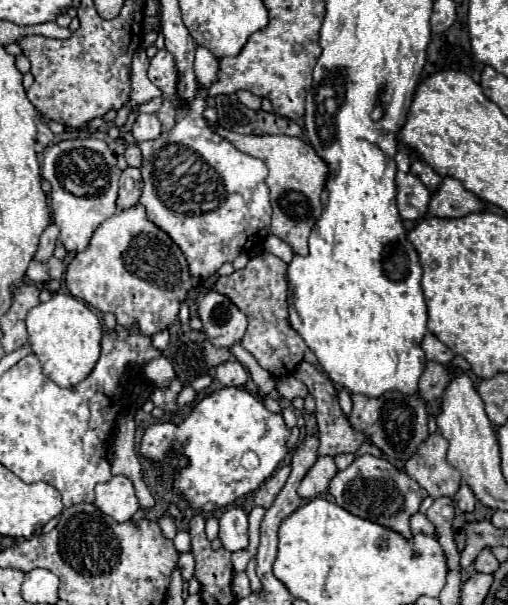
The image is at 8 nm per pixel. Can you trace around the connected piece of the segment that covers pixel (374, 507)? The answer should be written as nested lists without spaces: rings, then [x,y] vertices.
[[[371,454],[357,456],[349,468],[339,470],[329,484],[329,494],[347,512],[387,526],[407,538],[411,538],[409,518],[419,510],[421,500],[427,496],[427,492],[411,476],[397,470],[385,458],[375,458]]]

